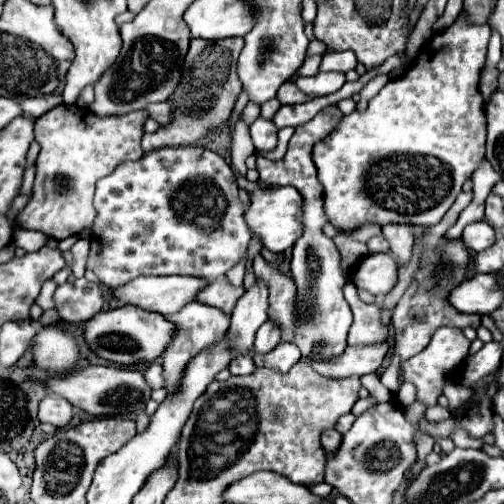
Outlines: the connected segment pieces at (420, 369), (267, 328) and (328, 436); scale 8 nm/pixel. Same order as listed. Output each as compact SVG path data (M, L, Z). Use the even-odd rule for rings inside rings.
M441 327L435 331L431 343L425 347L425 351L417 353L415 357L411 357L407 363L403 363L403 381L411 381L417 387L417 399L423 401L427 407L437 403L437 397L441 395L441 387L449 381L455 379L457 369L461 369L465 357L467 357L467 349L469 349L471 341L455 327Z
M267 321L267 323L263 323L263 325L261 325L261 329L257 331L257 339L255 339L255 353L265 355L265 353L273 351L273 349L279 345L279 335L281 335L281 333L277 333L277 329L273 329L273 325L269 325L269 321Z
M327 429L327 431L321 435L321 445L323 445L325 453L327 453L327 455L333 455L333 453L339 449L341 439L343 439L343 437L341 437L335 429Z

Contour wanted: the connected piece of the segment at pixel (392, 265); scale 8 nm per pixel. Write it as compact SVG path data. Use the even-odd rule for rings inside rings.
M385 253L371 255L355 267L353 283L373 295L385 295L397 283L397 263Z

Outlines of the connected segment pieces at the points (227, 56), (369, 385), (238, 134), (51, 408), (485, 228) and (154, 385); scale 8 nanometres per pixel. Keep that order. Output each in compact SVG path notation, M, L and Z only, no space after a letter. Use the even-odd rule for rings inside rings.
M241 37L215 41L215 43L201 41L201 39L191 41L189 53L185 57L181 85L177 93L173 93L173 97L169 99L169 103L175 107L173 121L161 127L157 133L143 135L141 147L145 153L161 149L161 147L191 145L231 117L235 101L241 93L241 81L237 81L237 57L241 49L243 49Z
M373 373L373 375L365 375L361 377L361 385L369 391L371 397L375 397L379 403L391 403L395 393L391 389L387 389L381 381L379 381L379 375Z
M239 117L239 121L235 123L235 131L233 131L233 151L231 151L233 165L239 171L239 175L245 175L245 171L247 171L245 159L253 153L255 153L255 147L249 137L249 125L245 125L243 119Z
M47 395L39 403L39 421L41 423L51 423L61 429L61 427L69 425L71 417L73 417L73 405L69 405L69 401L65 401L63 397Z
M485 221L469 223L469 225L463 229L461 241L465 243L467 249L471 249L471 251L477 253L477 251L487 249L489 245L495 243L495 231L489 229L489 225L485 225Z
M151 363L143 375L151 389L161 389L161 365L159 363Z

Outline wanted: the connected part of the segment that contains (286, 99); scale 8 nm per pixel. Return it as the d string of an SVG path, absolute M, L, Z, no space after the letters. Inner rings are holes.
M287 81L285 85L281 85L281 89L277 91L277 99L281 101L281 105L295 105L295 103L307 103L315 97L305 95L303 91L297 89L297 85L293 81Z

